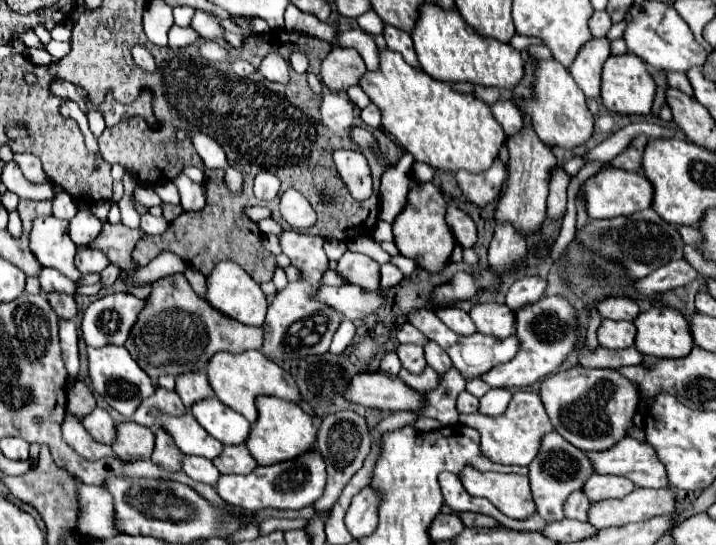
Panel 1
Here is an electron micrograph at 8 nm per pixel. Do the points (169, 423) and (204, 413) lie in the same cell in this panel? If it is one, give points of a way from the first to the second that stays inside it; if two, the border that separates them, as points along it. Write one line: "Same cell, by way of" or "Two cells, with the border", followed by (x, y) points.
Two cells, with the border (189, 411), (197, 420), (197, 423), (204, 427), (210, 436), (222, 441), (223, 445), (226, 446)

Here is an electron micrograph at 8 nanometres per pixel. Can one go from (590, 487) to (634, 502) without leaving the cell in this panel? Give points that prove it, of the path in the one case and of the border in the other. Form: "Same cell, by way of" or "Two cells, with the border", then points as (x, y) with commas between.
Two cells, with the border (592, 504), (599, 504), (601, 501), (609, 499), (622, 499), (631, 493), (633, 489), (636, 489), (636, 487)

